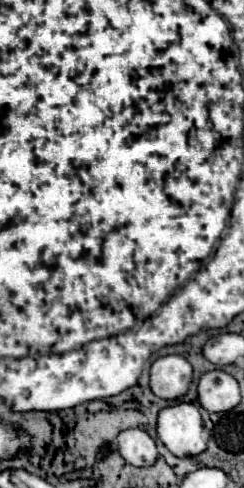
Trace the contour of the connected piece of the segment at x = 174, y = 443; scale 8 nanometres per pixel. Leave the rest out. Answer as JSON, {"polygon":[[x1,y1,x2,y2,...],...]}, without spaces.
{"polygon":[[181,402,159,412,157,434,169,452,177,458,197,456,207,450,203,438,203,420,197,406]]}

